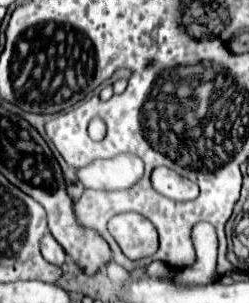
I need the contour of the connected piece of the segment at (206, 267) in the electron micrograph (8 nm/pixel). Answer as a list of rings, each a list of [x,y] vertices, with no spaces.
[[[198,222],[192,228],[192,244],[196,248],[196,262],[174,274],[178,284],[212,284],[218,280],[216,254],[218,238],[216,228],[208,222]]]

